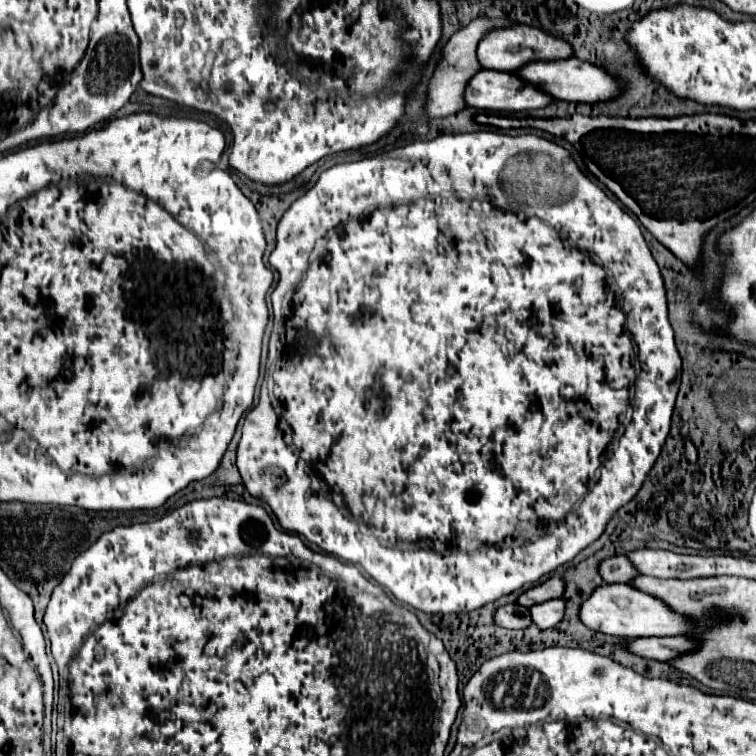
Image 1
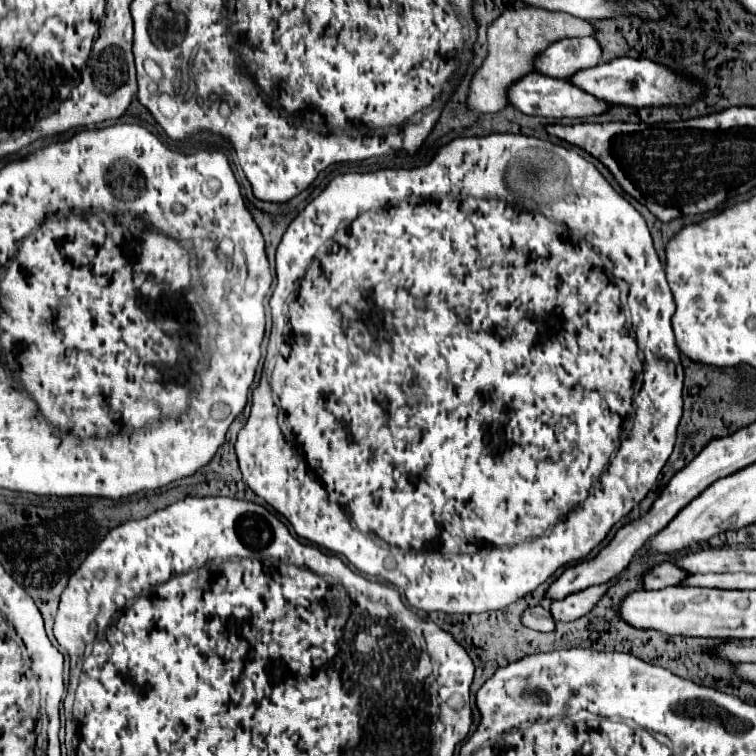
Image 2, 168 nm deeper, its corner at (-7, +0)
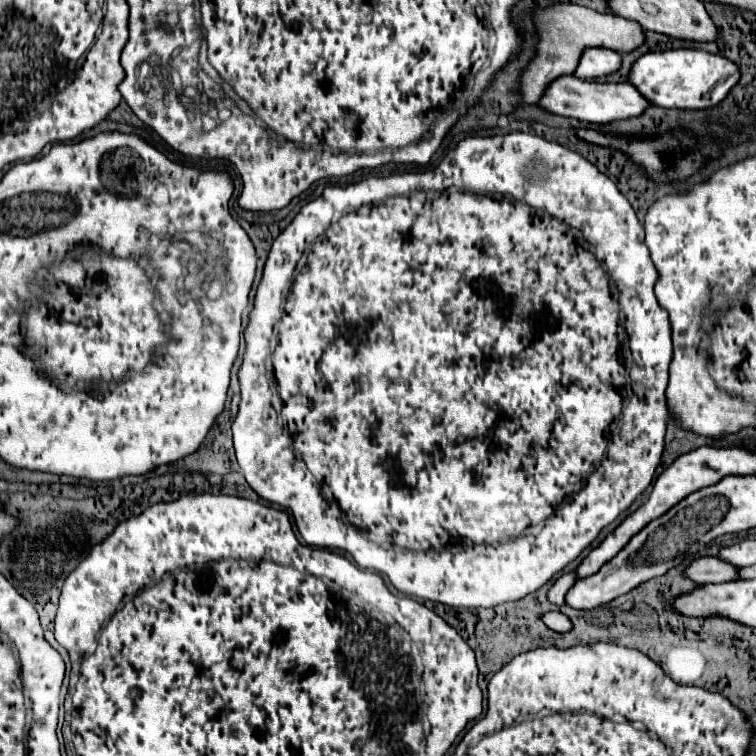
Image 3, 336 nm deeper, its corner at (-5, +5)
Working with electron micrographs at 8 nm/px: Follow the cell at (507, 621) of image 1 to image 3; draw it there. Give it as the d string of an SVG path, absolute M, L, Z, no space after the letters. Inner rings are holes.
M556 610L554 612L546 612L540 618L550 630L556 630L556 632L568 632L572 628L572 622L562 612L556 612Z

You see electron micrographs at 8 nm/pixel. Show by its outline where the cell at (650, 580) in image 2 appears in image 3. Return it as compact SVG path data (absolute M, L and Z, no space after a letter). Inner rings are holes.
M704 556L698 560L692 560L690 566L684 570L684 576L692 580L694 584L710 584L710 582L728 582L738 580L736 568L716 556Z

